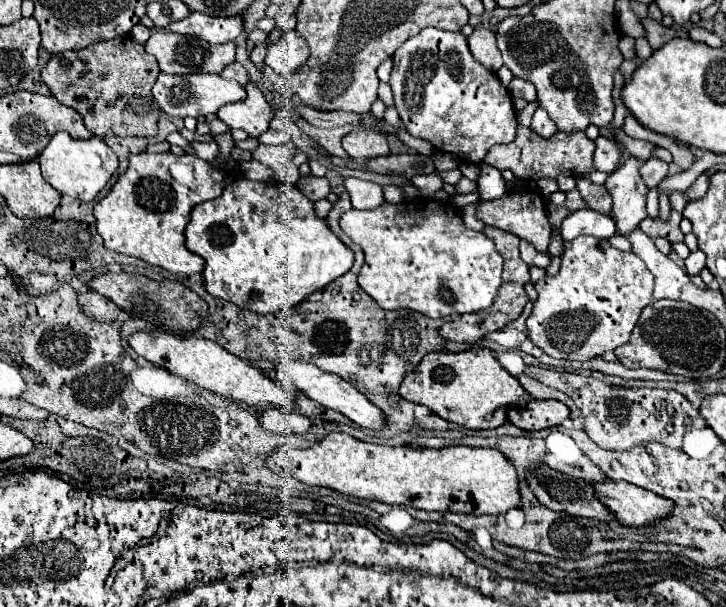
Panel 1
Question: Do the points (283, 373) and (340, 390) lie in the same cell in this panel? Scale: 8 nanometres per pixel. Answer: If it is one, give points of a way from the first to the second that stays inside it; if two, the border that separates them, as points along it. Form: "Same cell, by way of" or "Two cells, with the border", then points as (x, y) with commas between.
Same cell, by way of (312, 382)

